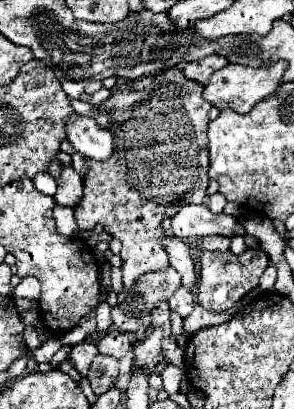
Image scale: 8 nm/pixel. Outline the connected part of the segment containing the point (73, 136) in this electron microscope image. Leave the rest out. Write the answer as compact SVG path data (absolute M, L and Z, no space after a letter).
M93 118L67 120L67 140L89 160L103 162L113 154L113 134L95 124Z

